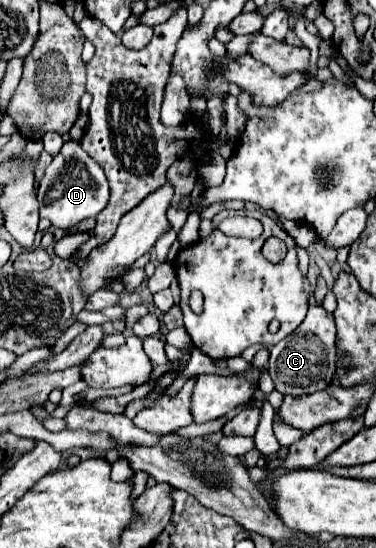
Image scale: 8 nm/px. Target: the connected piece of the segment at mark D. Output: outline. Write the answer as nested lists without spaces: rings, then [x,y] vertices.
[[[77,141],[63,143],[57,157],[53,157],[43,181],[39,181],[41,217],[47,217],[55,227],[69,229],[87,217],[95,217],[109,201],[109,183],[101,165],[91,159]]]

